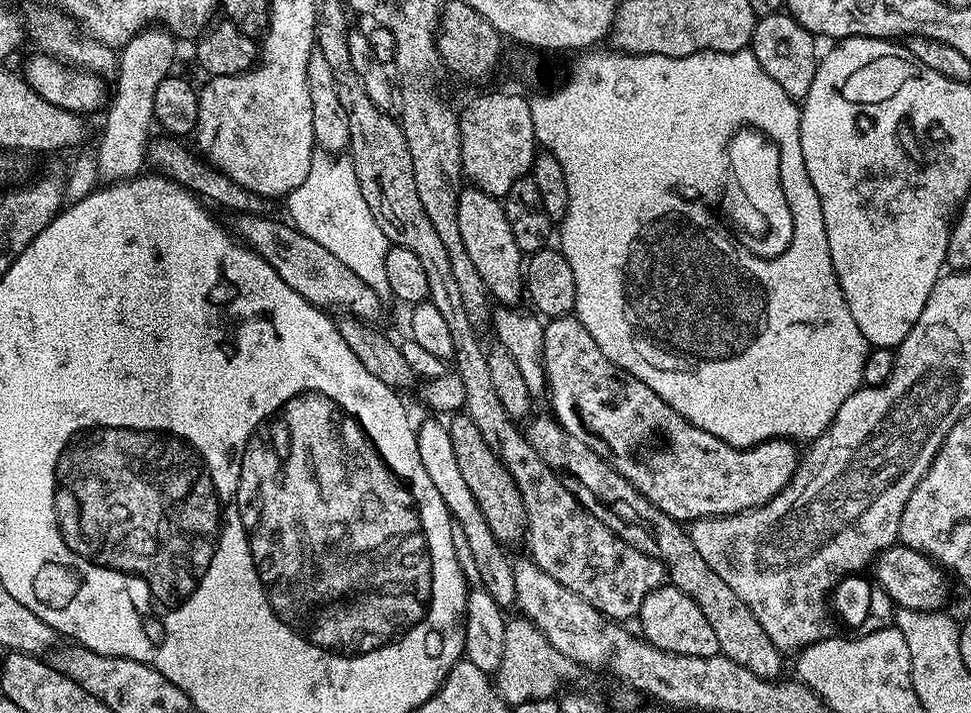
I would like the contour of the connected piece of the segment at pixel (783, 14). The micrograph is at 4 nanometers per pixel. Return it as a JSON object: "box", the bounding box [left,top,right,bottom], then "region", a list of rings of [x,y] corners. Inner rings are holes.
{"box":[750,10,818,102],"region":[[[781,10],[757,19],[750,50],[754,58],[758,58],[762,70],[766,70],[766,74],[770,74],[770,78],[774,78],[774,82],[778,82],[782,90],[786,90],[791,100],[800,102],[810,90],[810,82],[814,82],[818,63],[816,44],[817,37],[807,32],[787,11]]]}

